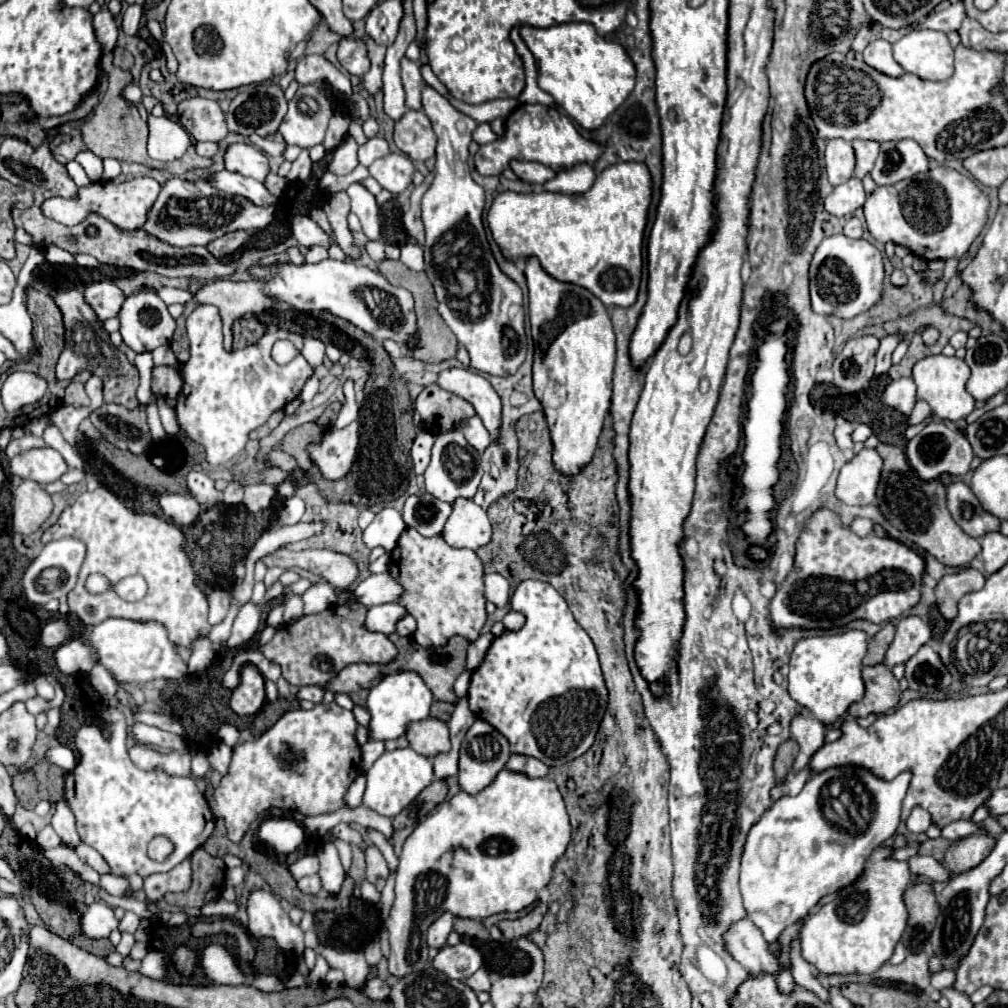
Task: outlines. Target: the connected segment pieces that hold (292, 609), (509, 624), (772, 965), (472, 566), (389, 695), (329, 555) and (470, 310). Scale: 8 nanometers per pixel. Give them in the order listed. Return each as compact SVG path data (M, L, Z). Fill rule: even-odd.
M299 596L287 598L285 600L285 614L283 614L285 622L293 622L293 620L297 620L301 616L303 616L303 602L301 602L301 598Z
M509 612L505 618L503 618L503 626L505 630L521 630L525 624L525 616L521 612Z
M749 918L739 920L725 932L725 946L731 956L751 972L775 972L779 962L771 956L767 942Z
M405 530L391 556L389 572L405 586L405 598L399 604L417 620L413 634L421 646L445 646L455 634L475 640L485 626L485 592L483 562L473 550L451 548L441 536L423 538L417 530Z
M405 670L405 672L383 676L383 680L377 686L373 686L367 696L367 710L371 714L371 724L369 724L371 740L385 742L385 740L403 736L405 726L409 722L429 718L431 704L433 704L433 694L417 672Z
M281 548L275 554L265 556L263 562L269 568L281 566L287 570L287 568L299 566L303 570L309 570L309 572L325 578L337 592L347 592L359 576L357 562L351 556L341 554L341 552L333 552L333 550L291 552L287 548Z
M431 86L423 90L423 110L429 116L433 130L439 138L437 144L437 164L435 164L435 180L431 188L423 196L423 224L425 224L425 274L431 280L437 302L439 302L439 314L447 322L447 326L457 336L459 344L463 344L471 356L471 368L483 374L495 374L505 376L513 374L521 362L525 360L527 352L527 336L525 336L525 312L521 306L521 290L515 282L511 282L495 264L491 256L489 242L485 238L481 214L485 208L485 194L479 184L473 182L469 166L467 166L467 146L471 142L471 132L477 128L477 122L469 118L467 114L459 112L451 102L435 92ZM477 290L487 290L487 302L485 304L469 304L469 298Z

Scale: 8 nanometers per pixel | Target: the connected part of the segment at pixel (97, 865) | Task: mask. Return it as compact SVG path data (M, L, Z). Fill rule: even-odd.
M79 844L79 846L75 846L75 852L77 852L77 856L83 860L83 862L87 862L89 866L93 866L99 874L109 874L109 866L105 866L105 860L97 854L97 850L93 850L91 846L87 846L87 844Z

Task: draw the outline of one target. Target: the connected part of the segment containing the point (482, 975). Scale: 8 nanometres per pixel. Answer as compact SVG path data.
M485 968L477 970L473 976L469 976L465 980L465 984L473 990L473 992L481 992L481 990L487 990L489 992L489 986L491 986L491 980L489 980L489 972Z

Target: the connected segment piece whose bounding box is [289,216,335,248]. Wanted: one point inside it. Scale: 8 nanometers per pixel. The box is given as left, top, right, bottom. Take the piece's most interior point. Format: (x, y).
(307, 233)

